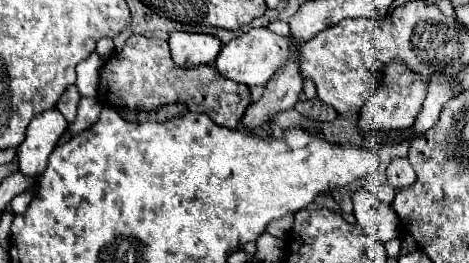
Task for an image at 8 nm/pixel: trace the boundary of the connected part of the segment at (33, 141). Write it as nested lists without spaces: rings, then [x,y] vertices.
[[[58,110],[42,112],[30,122],[26,130],[26,140],[18,146],[20,174],[28,178],[38,178],[44,172],[44,166],[48,166],[48,156],[52,154],[66,126],[68,122]]]

